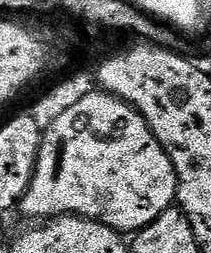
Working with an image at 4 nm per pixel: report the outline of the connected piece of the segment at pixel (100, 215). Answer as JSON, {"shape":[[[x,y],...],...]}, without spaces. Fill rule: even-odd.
{"shape":[[[104,92],[83,96],[79,104],[67,108],[58,118],[44,127],[33,179],[27,192],[21,197],[19,210],[29,220],[48,220],[62,216],[90,218],[107,228],[129,236],[151,224],[161,213],[177,201],[177,173],[151,132],[147,120],[122,98]]]}

